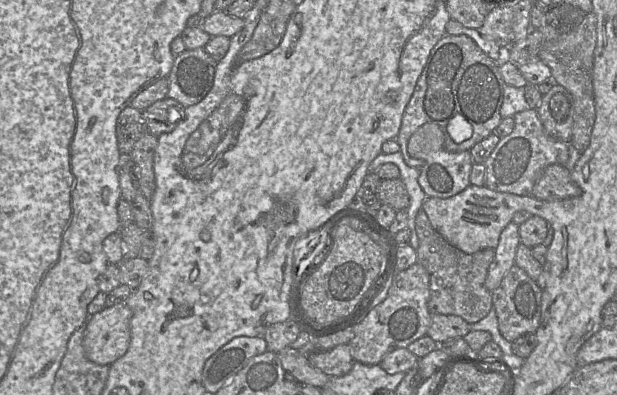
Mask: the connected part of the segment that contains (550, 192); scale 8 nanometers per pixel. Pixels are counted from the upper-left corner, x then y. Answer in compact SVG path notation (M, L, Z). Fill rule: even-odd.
M552 164L545 167L535 181L532 196L545 201L579 197L580 186L572 179L571 171L563 165Z

